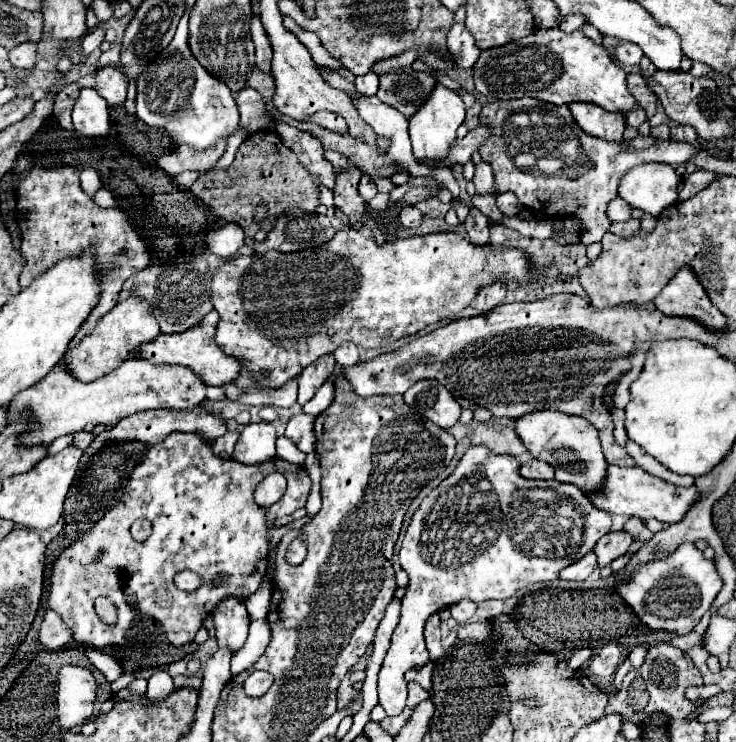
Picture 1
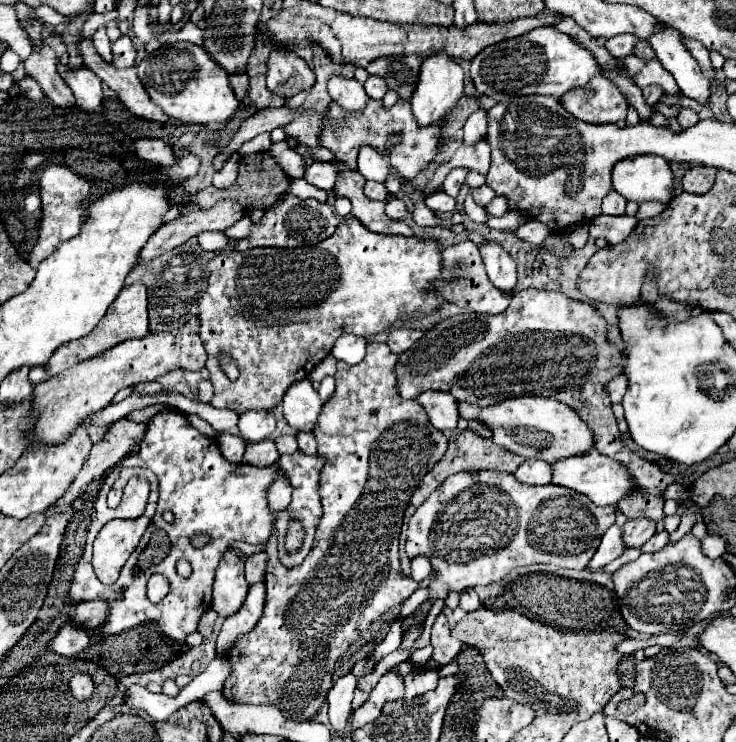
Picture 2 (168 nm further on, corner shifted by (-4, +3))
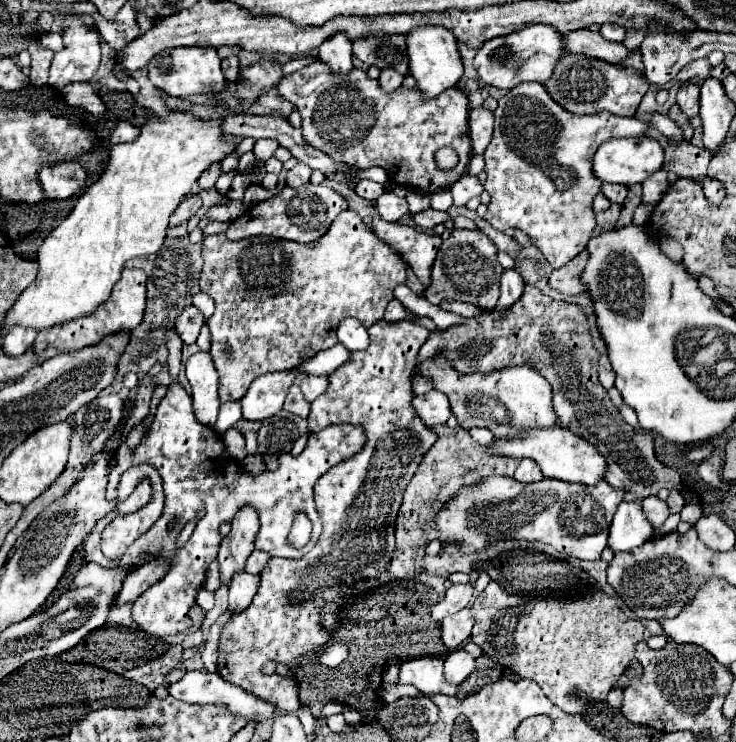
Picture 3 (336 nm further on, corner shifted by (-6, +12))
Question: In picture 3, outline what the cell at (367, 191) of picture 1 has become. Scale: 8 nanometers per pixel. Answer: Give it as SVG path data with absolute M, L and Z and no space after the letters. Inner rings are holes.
M360 180L356 186L354 186L354 192L360 196L360 198L366 198L366 200L376 200L382 192L384 192L384 186L378 184L378 182L372 182L372 180Z

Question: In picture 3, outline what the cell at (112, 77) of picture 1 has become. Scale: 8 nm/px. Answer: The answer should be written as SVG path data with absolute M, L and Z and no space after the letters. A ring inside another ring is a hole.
M90 2L82 4L82 14L90 14L94 18L96 30L100 32L100 36L110 48L124 48L140 32L138 22L136 22L136 10L130 4L126 4L112 20L98 14Z

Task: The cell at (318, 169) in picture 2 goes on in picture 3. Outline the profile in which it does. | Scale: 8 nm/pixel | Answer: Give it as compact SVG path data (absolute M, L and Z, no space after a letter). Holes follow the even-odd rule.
M296 164L292 170L288 170L286 174L286 186L304 186L310 180L310 168L306 168L304 164Z

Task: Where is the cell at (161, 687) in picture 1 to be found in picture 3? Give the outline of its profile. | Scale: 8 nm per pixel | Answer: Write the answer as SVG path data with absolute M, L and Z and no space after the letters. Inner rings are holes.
M187 671L184 674L182 680L174 682L168 686L168 694L182 700L182 702L192 702L192 704L218 704L218 706L228 706L230 712L234 712L236 716L240 718L246 718L248 722L262 722L266 718L274 718L274 714L278 714L278 708L270 702L264 702L248 692L244 692L242 688L222 680L216 672L210 674L210 672L201 672L201 671Z

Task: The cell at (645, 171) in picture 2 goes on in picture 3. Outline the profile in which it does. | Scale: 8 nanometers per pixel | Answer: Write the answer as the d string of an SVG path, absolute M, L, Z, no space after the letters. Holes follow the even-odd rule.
M640 136L638 140L614 138L614 140L606 140L606 144L602 144L602 146L598 148L598 152L594 154L592 172L594 172L594 176L598 176L598 180L602 180L602 182L634 186L634 184L640 184L640 182L642 182L644 178L648 178L650 174L662 170L662 160L664 160L662 146L660 146L658 140L654 140L654 138L648 138L648 136Z

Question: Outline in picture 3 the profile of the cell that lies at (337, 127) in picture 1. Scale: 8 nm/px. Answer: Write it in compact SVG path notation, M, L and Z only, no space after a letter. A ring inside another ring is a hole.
M220 162L214 164L210 170L206 170L206 172L198 178L198 186L200 186L200 190L210 190L210 188L214 188L218 176L220 176Z

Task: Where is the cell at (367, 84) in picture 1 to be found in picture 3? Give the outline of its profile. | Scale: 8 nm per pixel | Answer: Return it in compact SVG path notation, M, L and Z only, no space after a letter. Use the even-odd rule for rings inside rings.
M382 70L378 82L380 82L382 90L386 90L386 92L396 92L396 90L402 86L402 82L404 82L404 74L394 72L394 70Z

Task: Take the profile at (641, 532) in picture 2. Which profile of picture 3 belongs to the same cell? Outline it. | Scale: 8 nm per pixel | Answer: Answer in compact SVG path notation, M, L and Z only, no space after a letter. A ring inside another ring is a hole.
M650 496L650 498L644 498L642 500L642 508L644 508L644 514L646 518L652 522L654 528L662 526L662 522L670 516L670 508L664 500L660 500L658 496Z

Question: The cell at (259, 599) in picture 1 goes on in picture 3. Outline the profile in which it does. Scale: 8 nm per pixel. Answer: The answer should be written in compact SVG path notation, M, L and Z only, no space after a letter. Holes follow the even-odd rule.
M240 572L238 576L234 576L234 582L230 584L230 610L240 612L246 606L250 606L256 590L258 576L252 576L248 572Z

